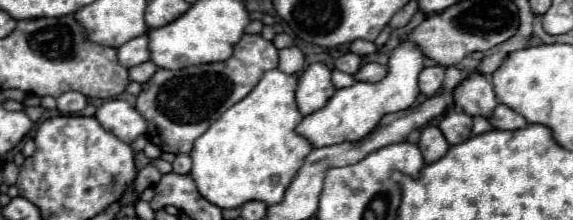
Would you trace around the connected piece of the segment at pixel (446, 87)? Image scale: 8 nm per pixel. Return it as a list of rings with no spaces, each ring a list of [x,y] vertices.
[[[455,67],[445,69],[445,81],[443,81],[443,93],[451,93],[463,79],[463,73]]]

